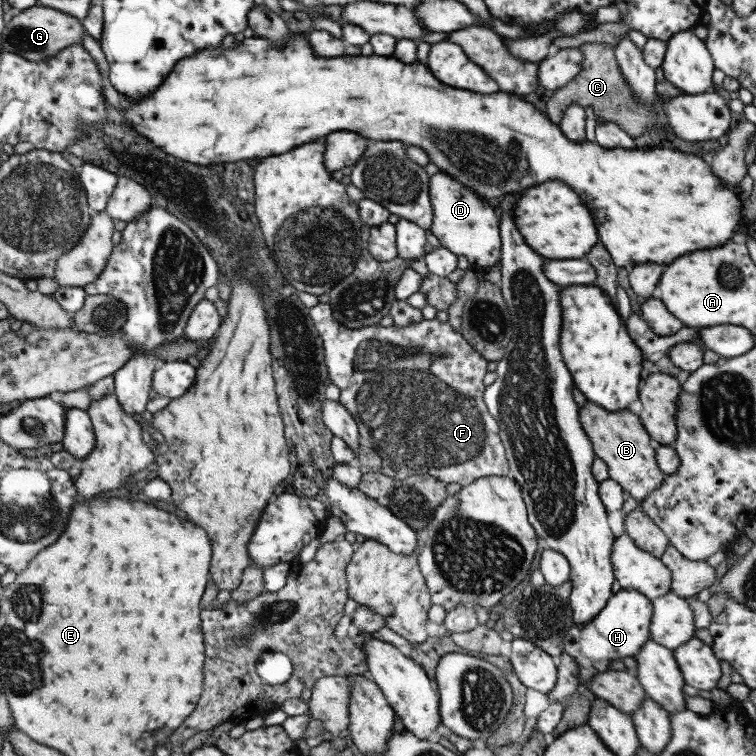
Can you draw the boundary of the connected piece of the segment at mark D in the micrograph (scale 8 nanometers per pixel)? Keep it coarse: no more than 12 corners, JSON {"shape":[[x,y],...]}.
{"shape":[[429,178],[440,246],[479,272],[500,260],[493,203]]}

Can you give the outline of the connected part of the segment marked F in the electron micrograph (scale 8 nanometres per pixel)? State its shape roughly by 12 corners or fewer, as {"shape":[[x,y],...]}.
{"shape":[[308,309],[382,466],[509,476],[487,361],[447,320]]}

